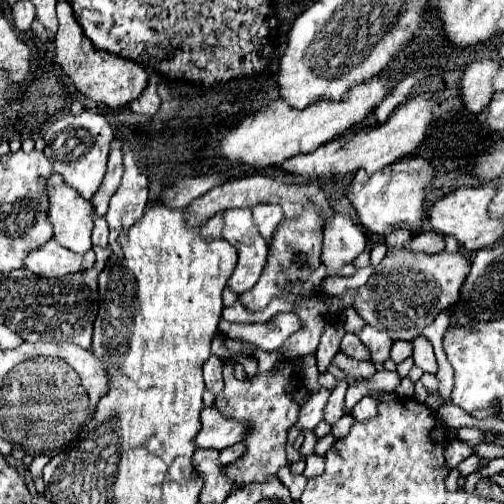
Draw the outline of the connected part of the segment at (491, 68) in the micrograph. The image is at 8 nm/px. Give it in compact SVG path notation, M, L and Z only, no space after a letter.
M479 59L471 63L461 77L461 101L469 113L479 113L493 97L491 79L499 69L499 61Z

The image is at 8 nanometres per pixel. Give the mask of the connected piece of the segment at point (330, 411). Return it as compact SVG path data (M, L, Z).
M339 381L339 385L333 389L331 399L325 407L325 421L327 423L335 423L337 419L341 419L345 415L345 391L347 391L347 381Z

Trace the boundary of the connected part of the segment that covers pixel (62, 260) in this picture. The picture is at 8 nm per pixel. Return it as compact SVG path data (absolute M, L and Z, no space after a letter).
M55 239L47 241L43 247L31 251L25 257L23 269L41 275L41 277L65 277L69 273L85 271L95 263L95 253L87 251L85 255L67 251L65 247L59 247Z

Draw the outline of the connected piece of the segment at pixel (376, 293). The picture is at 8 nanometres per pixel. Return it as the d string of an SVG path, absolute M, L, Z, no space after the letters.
M409 247L387 251L369 281L359 289L355 297L355 311L367 325L387 331L393 341L413 341L441 311L449 309L459 299L467 273L469 261L463 253L453 255L443 251L437 255L425 255L415 253Z

